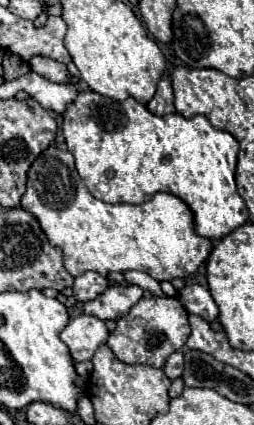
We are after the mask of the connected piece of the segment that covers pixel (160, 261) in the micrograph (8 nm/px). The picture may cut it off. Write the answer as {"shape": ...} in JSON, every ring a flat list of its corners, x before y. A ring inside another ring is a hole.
{"shape":[[49,147,43,151,31,165,27,173,27,191,21,197,21,207,29,213,33,213,45,231,51,245,59,247,63,251,65,269,77,277,85,271,95,271,103,277,109,273,127,273,127,271,143,271,155,277,157,281,171,281,175,277,189,277,197,271,197,267,209,257,213,243,207,237,197,235,195,231,195,219,193,211,187,207,185,201,171,193,157,193,151,201,145,201,141,205,127,205,127,203,103,203,95,199,89,189,83,185,73,155,67,149]]}

